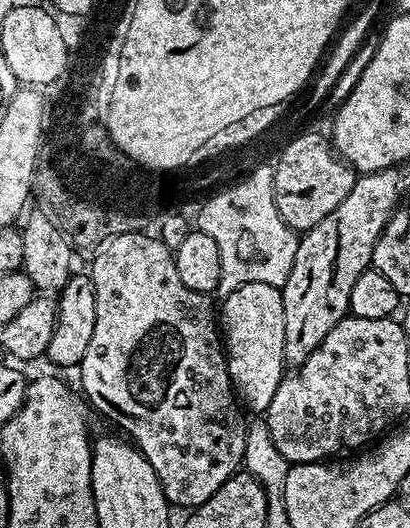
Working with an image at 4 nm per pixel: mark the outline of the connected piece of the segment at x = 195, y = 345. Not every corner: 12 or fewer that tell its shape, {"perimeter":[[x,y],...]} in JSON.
{"perimeter":[[150,233],[91,262],[86,401],[172,507],[243,466],[212,295]]}

